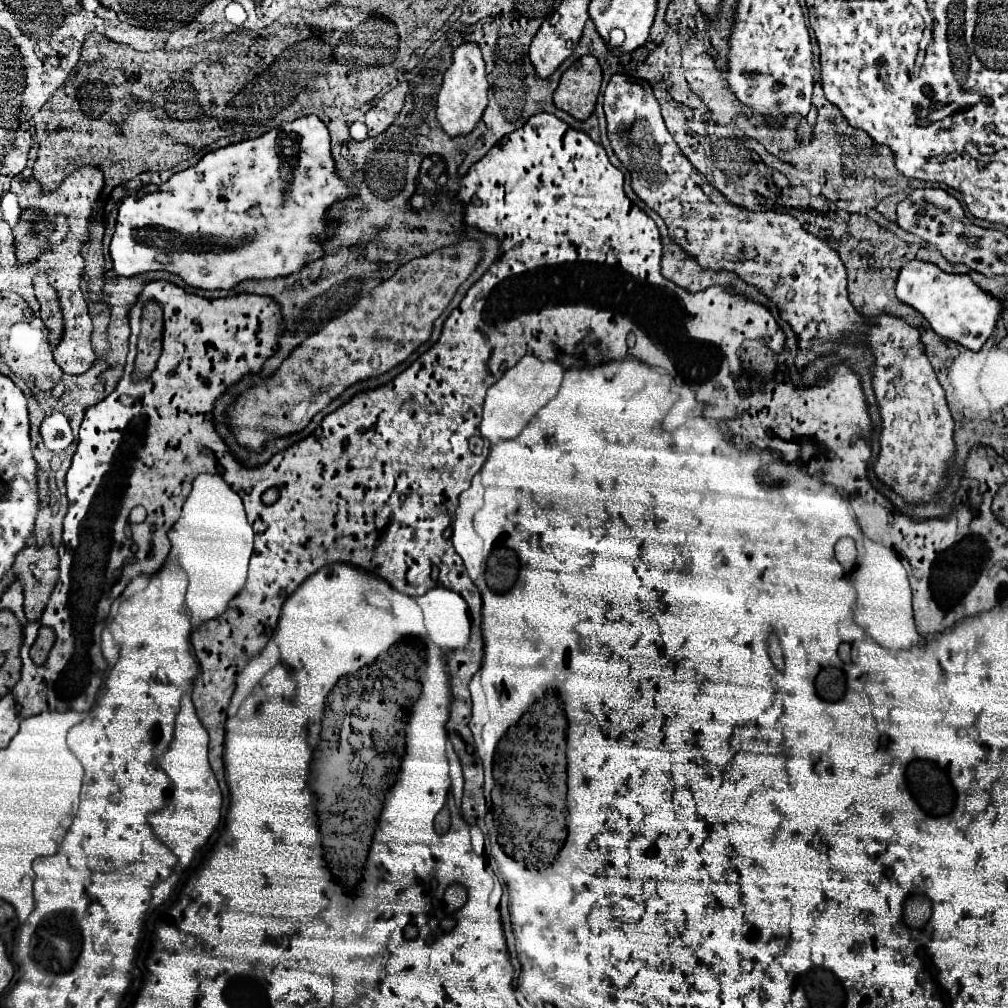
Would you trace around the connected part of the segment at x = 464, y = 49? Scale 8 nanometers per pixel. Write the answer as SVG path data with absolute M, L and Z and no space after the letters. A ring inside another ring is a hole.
M475 43L461 45L455 55L453 63L445 73L439 97L437 97L437 121L441 129L449 137L467 135L475 129L479 123L485 107L487 107L487 77L485 77L485 61L481 57L481 51Z

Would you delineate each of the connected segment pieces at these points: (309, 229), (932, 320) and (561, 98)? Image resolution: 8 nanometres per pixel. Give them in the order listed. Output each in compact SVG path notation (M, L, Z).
M305 115L257 139L211 151L197 165L175 173L167 183L145 185L137 195L125 197L109 247L113 267L121 277L163 269L199 289L231 289L247 279L287 277L323 257L321 243L335 237L341 223L339 217L331 215L333 203L355 195L357 189L337 175L325 123L317 115Z
M909 261L901 267L895 283L895 295L903 303L917 309L939 337L951 339L971 351L979 351L983 347L995 331L999 317L999 301L981 291L969 275L949 275L937 265L925 261Z
M593 55L577 59L555 89L555 105L579 121L589 119L601 87L601 65Z

